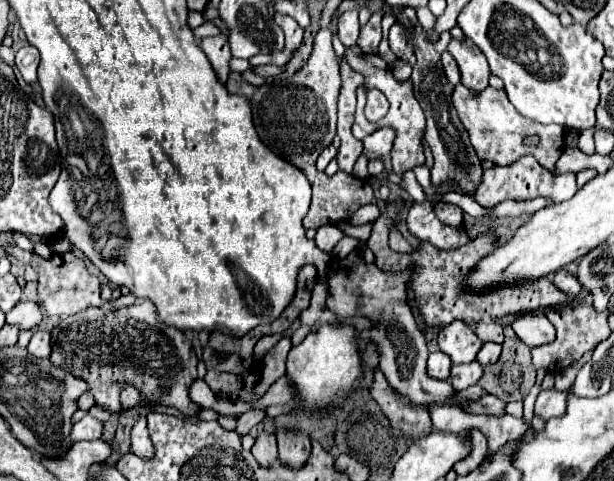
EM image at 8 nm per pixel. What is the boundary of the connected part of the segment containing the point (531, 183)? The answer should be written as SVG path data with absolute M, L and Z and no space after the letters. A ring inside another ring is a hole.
M524 155L522 159L514 161L512 165L506 165L506 167L492 167L492 169L484 171L484 173L482 173L482 181L480 181L480 185L478 185L478 189L474 191L474 201L476 201L478 205L482 205L482 207L496 207L498 203L502 203L502 201L506 201L506 199L526 201L526 199L534 199L534 197L540 197L540 195L558 199L558 197L554 195L554 187L556 187L556 181L554 181L552 173L550 173L548 169L544 169L532 155Z

